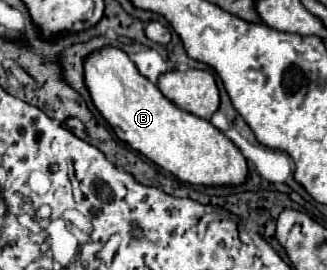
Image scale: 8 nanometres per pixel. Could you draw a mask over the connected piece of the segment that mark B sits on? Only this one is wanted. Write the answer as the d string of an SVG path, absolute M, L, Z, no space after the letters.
M104 46L84 58L84 84L92 104L112 126L116 136L144 154L178 180L204 186L238 186L246 180L248 166L242 152L208 120L184 112L162 96L156 84L144 78L124 50Z

